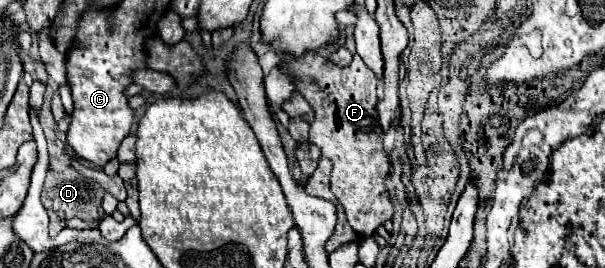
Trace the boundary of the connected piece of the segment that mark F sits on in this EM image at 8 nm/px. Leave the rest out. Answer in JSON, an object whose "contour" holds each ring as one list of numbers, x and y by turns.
{"contour":[[307,52,299,60,285,58,281,68,301,78,299,90,315,110,309,142,317,144,323,156,333,162,331,192,339,204,343,204,353,230,363,238,373,236,381,224,393,218,393,204,385,186,385,178,391,170,391,158,383,150,383,130,381,124,377,124,379,100,375,94,377,80,373,78,373,72,357,54,349,66,341,68,315,52]]}

